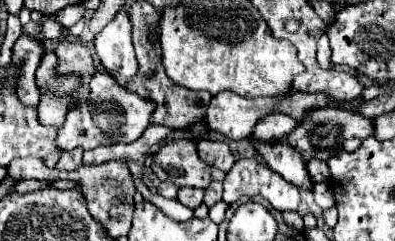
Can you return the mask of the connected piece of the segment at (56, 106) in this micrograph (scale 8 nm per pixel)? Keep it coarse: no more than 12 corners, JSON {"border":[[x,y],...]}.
{"border":[[46,52],[36,72],[42,92],[38,122],[62,128],[68,96],[80,86],[54,72],[58,58]]}

